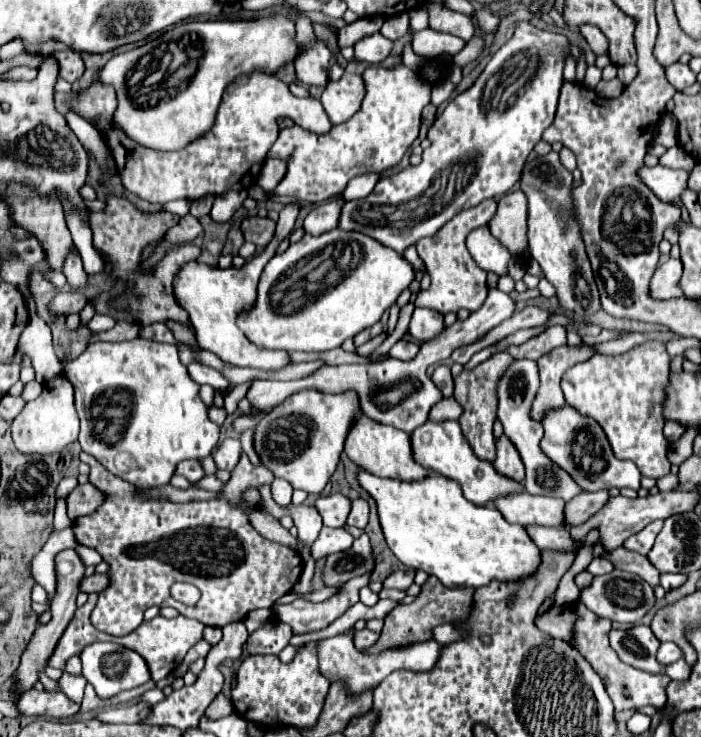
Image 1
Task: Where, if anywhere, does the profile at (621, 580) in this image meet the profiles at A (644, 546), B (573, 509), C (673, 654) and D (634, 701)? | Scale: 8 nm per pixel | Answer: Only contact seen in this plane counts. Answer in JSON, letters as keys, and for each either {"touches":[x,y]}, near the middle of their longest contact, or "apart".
{"A":"apart","B":"apart","C":"apart","D":{"touches":[594,611]}}

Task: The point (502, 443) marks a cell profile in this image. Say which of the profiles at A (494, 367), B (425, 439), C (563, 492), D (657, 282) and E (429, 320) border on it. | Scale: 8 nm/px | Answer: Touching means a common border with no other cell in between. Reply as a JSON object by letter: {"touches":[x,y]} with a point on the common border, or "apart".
{"A":{"touches":[495,451]},"B":{"touches":[505,475]},"C":{"touches":[519,455]},"D":"apart","E":"apart"}

